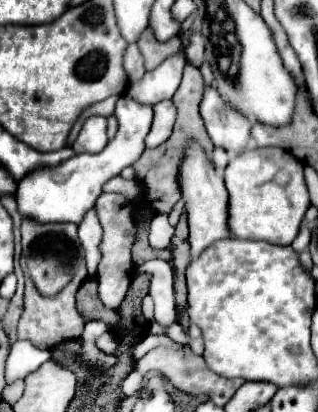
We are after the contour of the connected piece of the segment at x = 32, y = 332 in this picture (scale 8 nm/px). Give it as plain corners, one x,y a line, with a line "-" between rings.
80,257
78,265
76,265
76,273
74,273
72,281
56,295
50,295
50,297
40,295
38,289
34,287
34,283
28,277
26,293
24,293
24,313
22,313
20,325
18,325
18,339
32,341
32,345
36,345
38,349
52,349
66,339
78,339
80,333
82,333
84,321
76,311
76,299
74,297
76,297
76,291
86,277
88,277
88,271
86,271
84,257

